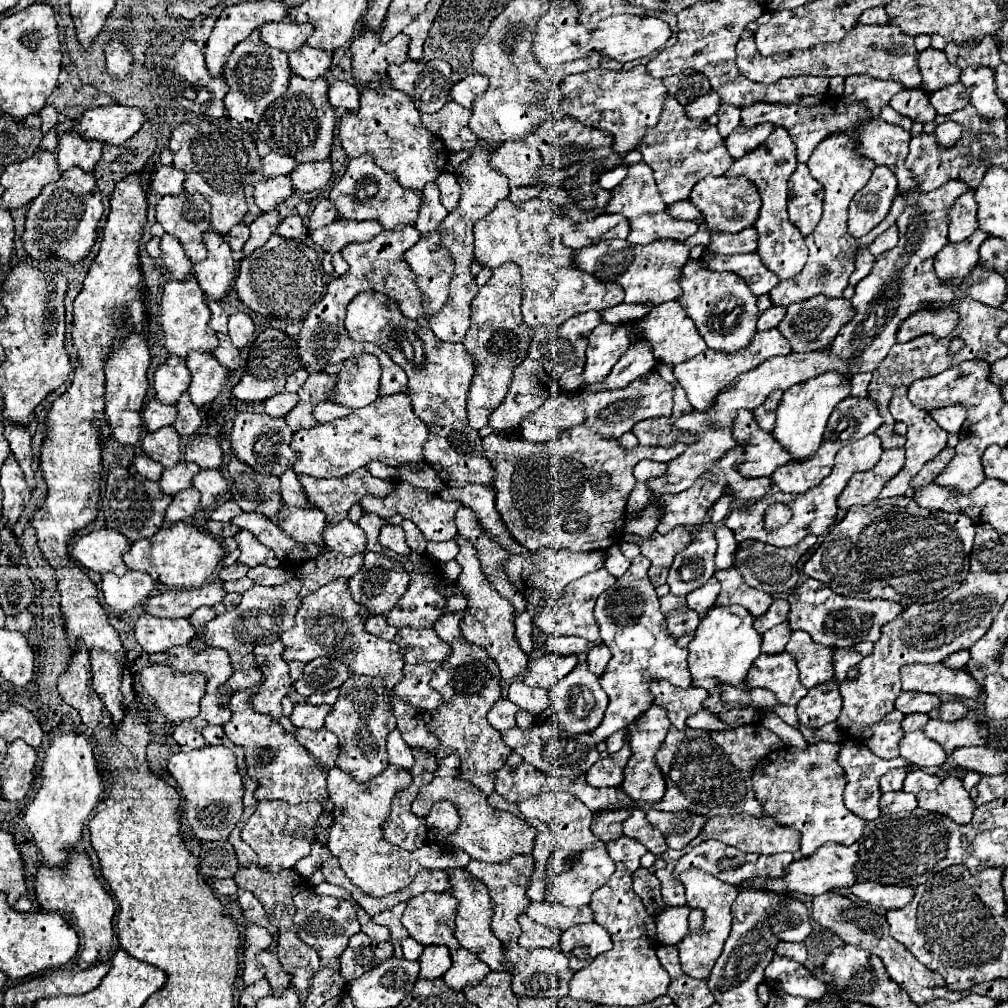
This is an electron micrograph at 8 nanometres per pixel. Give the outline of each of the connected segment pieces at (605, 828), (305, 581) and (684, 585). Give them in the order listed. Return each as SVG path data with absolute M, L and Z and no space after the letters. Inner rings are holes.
M610 810L610 812L596 812L592 818L592 834L600 840L616 840L622 836L622 820L628 818L626 810Z
M326 548L320 554L320 558L306 560L296 570L296 580L300 578L300 582L302 582L300 598L308 596L310 592L316 592L320 586L324 586L326 582L330 582L338 576L352 578L352 574L362 568L362 556L364 556L364 552L360 552L356 556L342 556L340 552L332 552Z
M701 531L684 552L676 554L668 572L670 592L674 596L688 596L696 588L704 586L716 570L714 554L716 554L714 532Z

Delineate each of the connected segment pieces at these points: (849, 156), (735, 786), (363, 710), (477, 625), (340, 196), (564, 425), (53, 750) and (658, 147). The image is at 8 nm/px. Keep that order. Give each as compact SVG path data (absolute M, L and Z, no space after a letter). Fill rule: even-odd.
M860 124L850 130L850 132L836 132L834 136L824 138L812 152L808 160L810 174L824 186L824 214L814 228L812 234L808 234L806 246L810 250L808 262L804 270L790 278L778 282L776 288L772 288L770 298L774 304L788 306L798 300L806 300L816 294L824 294L830 298L842 296L842 292L848 286L848 278L854 270L854 256L856 256L856 238L852 238L846 230L846 220L848 220L848 204L852 196L868 182L874 170L874 162L868 160L866 156L860 156L860 150L856 146L856 138L860 134Z
M746 724L722 732L704 732L692 728L680 732L678 728L672 726L654 756L666 780L666 794L660 804L644 804L644 802L636 804L644 810L648 808L658 808L664 812L688 810L704 818L732 816L736 812L752 812L752 816L760 816L762 806L756 800L750 784L752 770L764 756L768 756L768 752L774 752L776 748L782 746L784 742L774 732L766 730L762 724ZM674 764L676 764L676 782L670 780L670 770Z
M352 674L342 686L340 696L332 710L326 716L324 728L334 732L340 742L340 754L336 758L336 766L352 776L356 782L368 782L370 778L384 772L388 766L386 738L388 732L396 728L396 718L390 708L390 698L384 692L384 684L380 678L356 676Z
M460 534L456 536L456 544L460 548L456 562L462 568L456 584L464 592L464 596L468 596L468 608L464 610L460 630L462 630L462 634L468 642L486 648L488 656L498 664L504 680L514 680L526 670L528 656L520 650L516 638L514 638L514 624L512 624L514 622L514 608L512 608L512 602L508 602L506 598L500 598L498 592L494 588L490 588L488 578L482 574L482 566L480 566L480 560L476 556L474 544L470 540L464 540L464 536L460 536Z
M370 154L354 158L342 180L330 190L332 204L338 210L338 218L342 220L378 220L384 230L402 228L404 224L414 224L418 218L418 208L422 202L422 192L402 188L392 174L386 174L380 166L374 164Z
M652 370L620 390L582 392L574 396L564 394L550 396L536 412L532 412L532 416L524 418L524 424L520 424L520 434L528 442L546 442L558 432L564 432L574 426L586 426L600 436L620 438L624 432L632 430L632 426L638 424L640 420L670 414L672 414L672 386L664 382L658 372Z
M78 732L54 734L42 760L40 780L40 790L30 802L24 822L32 834L32 840L40 848L46 864L62 866L68 850L78 846L84 822L94 810L102 792L102 780L98 776L96 760L84 736L80 736Z
M666 96L660 124L656 124L656 128L648 128L644 140L640 140L636 150L642 152L644 162L654 168L660 196L668 206L678 200L686 200L698 180L708 174L722 176L734 162L732 156L728 156L724 138L718 134L718 128L710 126L708 122L690 122L683 105L673 96Z

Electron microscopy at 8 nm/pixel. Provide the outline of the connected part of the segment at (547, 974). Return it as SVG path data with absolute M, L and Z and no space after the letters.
M502 942L502 952L512 964L512 992L516 996L550 996L550 998L564 998L568 994L568 982L572 978L572 970L568 968L568 958L560 952L558 946L554 948L540 948L540 950L526 950L516 942Z

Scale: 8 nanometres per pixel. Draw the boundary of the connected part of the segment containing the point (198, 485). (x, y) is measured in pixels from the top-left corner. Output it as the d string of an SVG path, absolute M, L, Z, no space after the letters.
M198 470L198 474L192 478L192 488L202 494L200 506L210 508L216 498L226 494L226 480L222 478L220 470Z

